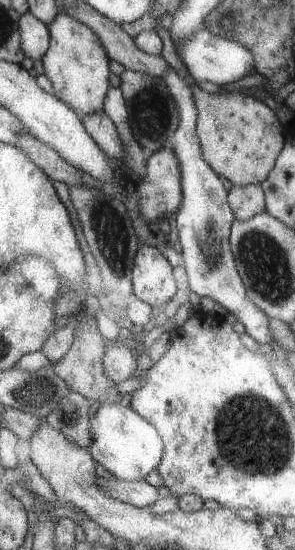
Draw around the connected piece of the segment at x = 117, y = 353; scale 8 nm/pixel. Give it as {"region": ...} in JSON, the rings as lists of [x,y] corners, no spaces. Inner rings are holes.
{"region":[[[125,342],[110,346],[104,356],[104,369],[107,376],[116,383],[132,378],[138,369],[138,352],[130,350]]]}

